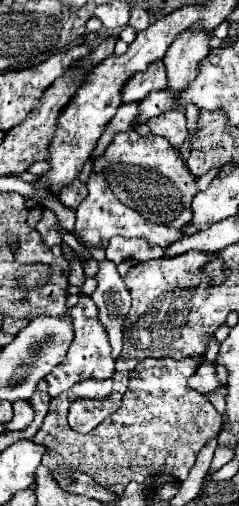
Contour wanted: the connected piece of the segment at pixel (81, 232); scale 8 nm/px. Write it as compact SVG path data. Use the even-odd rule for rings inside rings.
M92 172L90 180L88 180L88 196L76 208L74 236L78 238L80 244L94 246L94 248L106 248L108 240L114 238L114 236L144 238L144 240L148 240L152 244L158 244L160 248L166 248L166 246L170 246L170 244L174 244L174 242L178 242L182 238L182 230L168 228L168 226L162 226L162 224L154 224L154 222L146 220L142 214L138 214L136 210L124 206L122 202L116 200L116 196L112 194L112 190L108 188L104 176Z

